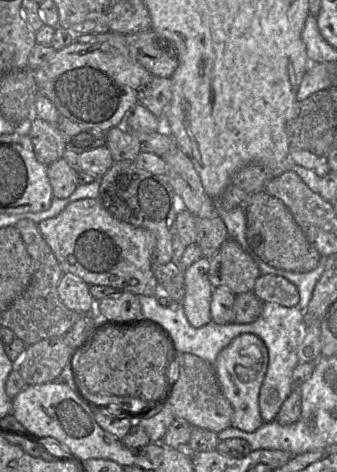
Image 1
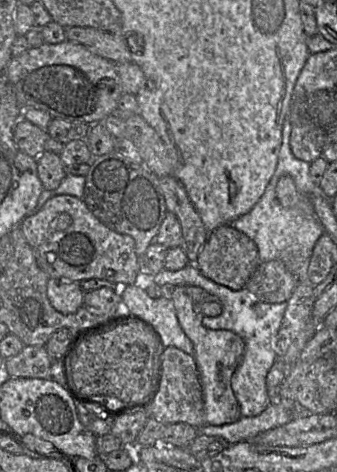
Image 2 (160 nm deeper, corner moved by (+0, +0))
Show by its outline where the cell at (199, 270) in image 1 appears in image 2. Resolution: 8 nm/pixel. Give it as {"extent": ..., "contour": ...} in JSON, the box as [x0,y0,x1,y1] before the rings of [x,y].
{"extent":[172,286,244,426],"contour":[[[183,286],[174,288],[172,299],[179,324],[194,347],[193,357],[200,373],[206,425],[220,426],[238,421],[242,415],[231,387],[231,377],[243,358],[244,340],[229,330],[211,330],[204,327],[204,315],[196,311],[193,300],[184,292]]]}

